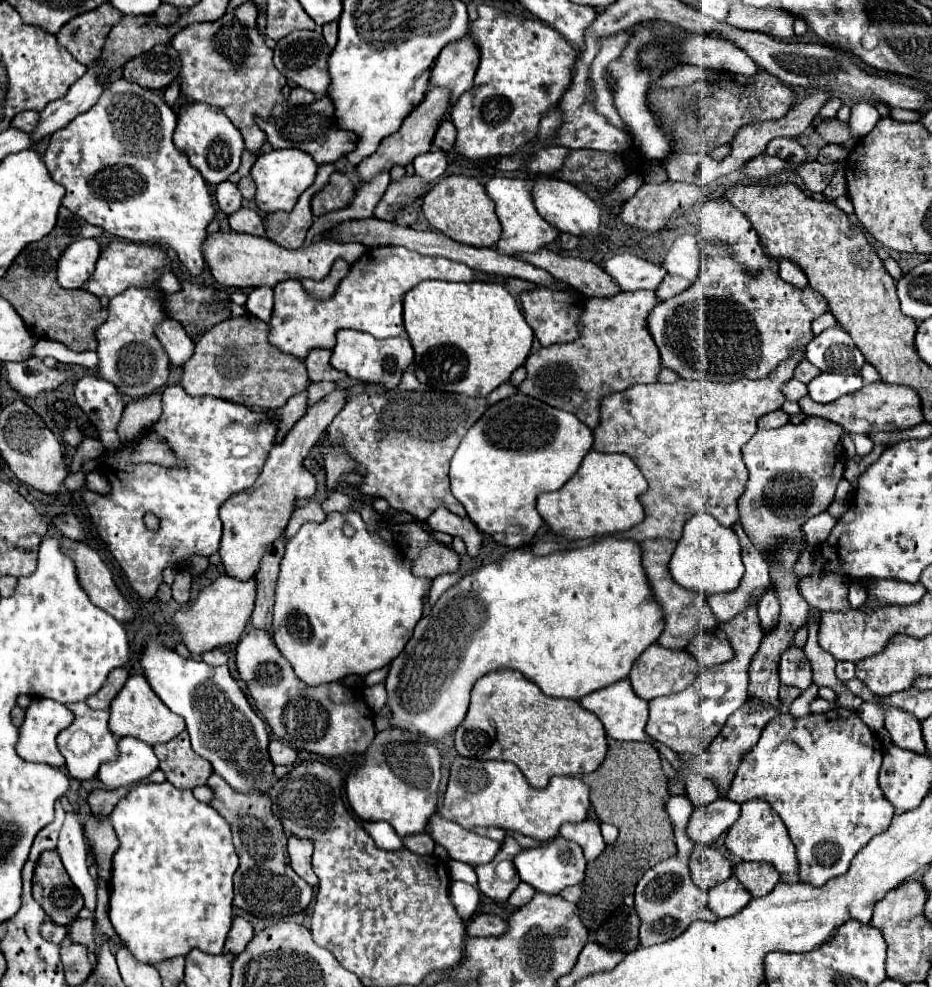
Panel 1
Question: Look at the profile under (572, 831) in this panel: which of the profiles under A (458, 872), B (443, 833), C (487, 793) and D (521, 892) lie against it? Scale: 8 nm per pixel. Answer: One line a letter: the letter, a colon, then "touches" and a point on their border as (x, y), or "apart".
A: apart
B: apart
C: touches (570, 823)
D: apart

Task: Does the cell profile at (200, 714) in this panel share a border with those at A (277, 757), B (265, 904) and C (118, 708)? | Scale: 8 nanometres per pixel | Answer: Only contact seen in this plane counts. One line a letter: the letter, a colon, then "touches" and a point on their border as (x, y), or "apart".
A: touches (268, 753)
B: touches (234, 789)
C: touches (162, 700)

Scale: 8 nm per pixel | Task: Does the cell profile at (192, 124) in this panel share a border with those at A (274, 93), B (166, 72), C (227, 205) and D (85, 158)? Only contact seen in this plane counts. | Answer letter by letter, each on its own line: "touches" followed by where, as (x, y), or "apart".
A: touches (223, 115)
B: apart
C: touches (220, 182)
D: touches (186, 155)

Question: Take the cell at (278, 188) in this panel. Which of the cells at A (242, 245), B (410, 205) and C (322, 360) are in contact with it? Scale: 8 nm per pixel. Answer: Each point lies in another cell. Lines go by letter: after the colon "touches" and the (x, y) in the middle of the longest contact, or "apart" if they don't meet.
A: apart
B: apart
C: apart

